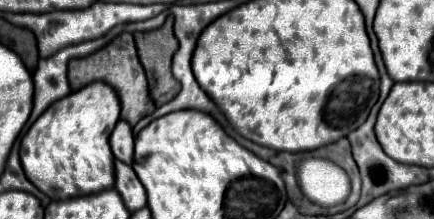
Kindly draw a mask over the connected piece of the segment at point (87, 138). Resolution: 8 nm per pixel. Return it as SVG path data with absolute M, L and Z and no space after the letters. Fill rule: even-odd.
M91 82L81 90L71 92L65 98L53 102L21 138L19 156L27 178L51 200L55 200L55 196L73 198L73 196L87 196L105 188L113 188L113 154L109 146L109 136L111 130L115 128L115 122L119 120L119 112L121 106L115 90L109 84L101 84L101 82L97 84Z

